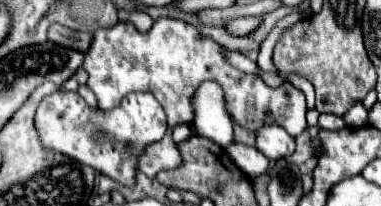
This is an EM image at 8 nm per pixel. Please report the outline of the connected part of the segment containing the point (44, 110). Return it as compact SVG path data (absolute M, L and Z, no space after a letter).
M57 90L39 104L35 112L35 130L45 148L87 164L123 186L133 186L137 156L147 144L163 138L167 118L153 94L129 94L119 108L103 114L101 110L93 112L77 92Z

